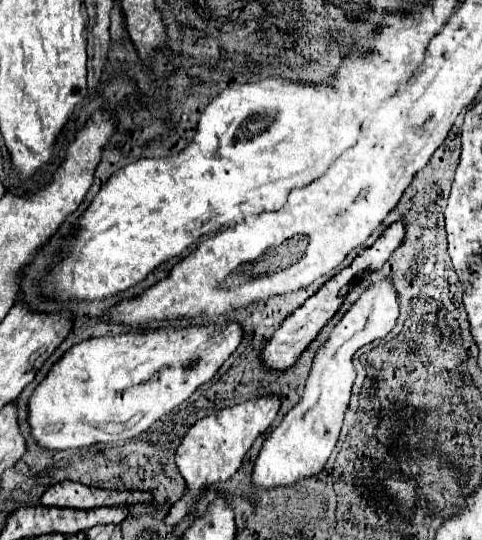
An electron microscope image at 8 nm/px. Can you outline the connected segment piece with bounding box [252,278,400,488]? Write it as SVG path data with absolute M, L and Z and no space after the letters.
M388 278L372 282L362 292L362 296L346 310L340 322L332 328L330 338L318 348L300 402L292 410L288 410L284 420L264 440L252 474L254 486L288 486L300 478L310 478L322 472L328 456L336 446L344 412L350 402L352 384L356 378L352 356L360 346L384 338L396 326L398 314L398 294L392 280Z

